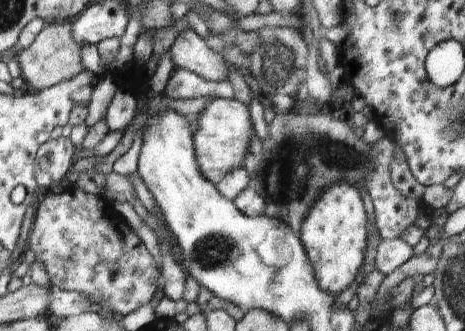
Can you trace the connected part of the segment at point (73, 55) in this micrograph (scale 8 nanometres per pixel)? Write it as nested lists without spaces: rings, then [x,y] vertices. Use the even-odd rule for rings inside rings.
[[[58,16],[52,24],[43,27],[35,37],[34,42],[18,52],[16,59],[21,69],[21,77],[25,82],[25,89],[29,91],[42,91],[57,83],[71,80],[79,72],[85,70],[80,60],[80,46],[73,40],[73,19]]]

